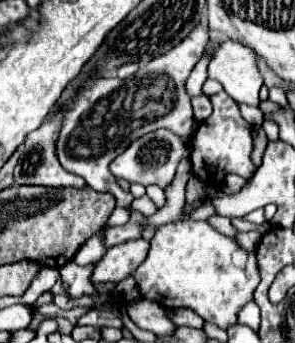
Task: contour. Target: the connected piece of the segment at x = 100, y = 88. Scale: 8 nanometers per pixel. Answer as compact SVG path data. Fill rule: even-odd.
M198 25L180 45L152 59L132 77L100 77L94 81L92 87L80 91L76 95L74 107L64 115L60 137L56 143L62 167L74 175L80 175L92 189L112 193L118 207L128 207L134 197L132 193L120 189L114 175L108 171L108 163L116 155L120 155L132 141L150 131L166 127L180 137L188 137L192 133L194 117L190 95L186 91L186 79L202 57L206 43L208 35L204 27Z

